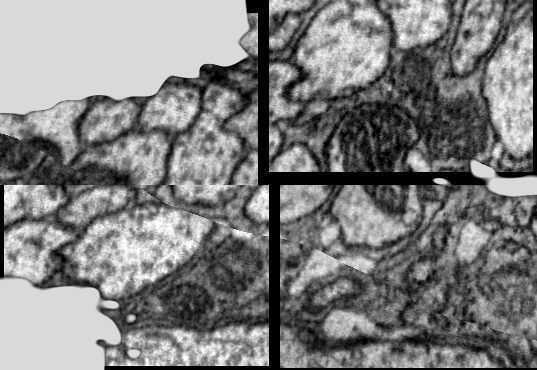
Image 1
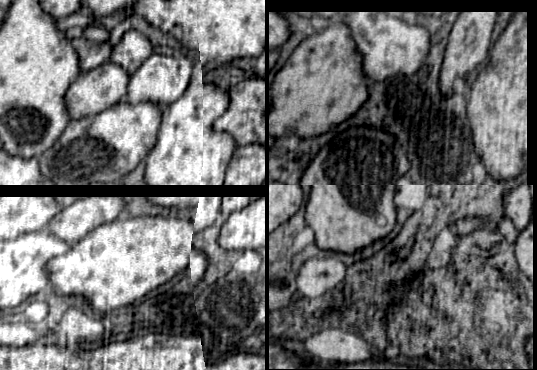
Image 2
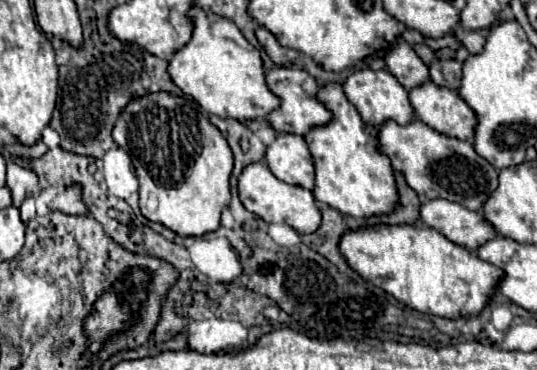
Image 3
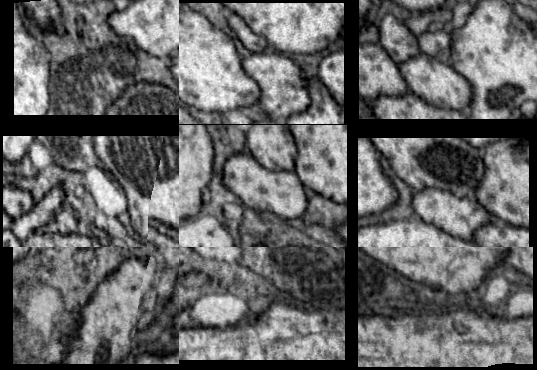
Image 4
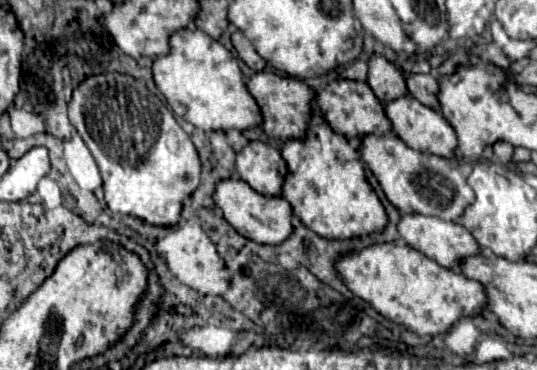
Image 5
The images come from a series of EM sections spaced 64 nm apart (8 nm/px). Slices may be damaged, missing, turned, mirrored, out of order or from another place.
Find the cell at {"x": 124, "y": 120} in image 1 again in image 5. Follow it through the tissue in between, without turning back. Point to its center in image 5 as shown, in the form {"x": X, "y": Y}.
{"x": 422, "y": 128}

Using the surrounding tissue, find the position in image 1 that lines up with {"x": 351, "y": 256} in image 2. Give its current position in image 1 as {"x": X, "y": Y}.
{"x": 377, "y": 247}

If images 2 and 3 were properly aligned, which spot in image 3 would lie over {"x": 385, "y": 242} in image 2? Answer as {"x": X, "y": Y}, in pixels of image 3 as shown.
{"x": 147, "y": 230}

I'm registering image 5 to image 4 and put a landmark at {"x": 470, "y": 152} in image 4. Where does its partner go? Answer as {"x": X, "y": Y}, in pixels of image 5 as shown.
{"x": 452, "y": 176}

